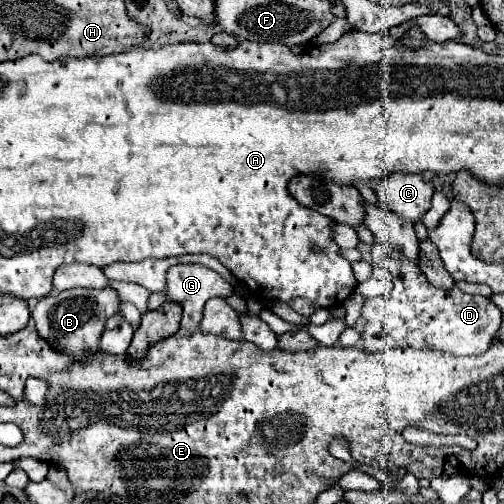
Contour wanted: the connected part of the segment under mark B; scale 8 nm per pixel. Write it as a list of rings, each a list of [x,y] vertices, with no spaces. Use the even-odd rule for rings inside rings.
[[[111,287],[105,289],[67,289],[43,297],[33,309],[31,317],[35,321],[37,333],[47,339],[55,349],[77,355],[83,359],[85,351],[99,351],[99,335],[103,333],[105,319],[113,317],[119,311],[117,291]]]

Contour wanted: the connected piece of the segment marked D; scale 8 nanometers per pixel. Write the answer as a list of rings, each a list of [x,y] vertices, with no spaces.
[[[359,243],[357,249],[362,259],[373,266],[373,275],[385,275],[385,291],[375,297],[365,297],[365,307],[355,323],[361,333],[361,347],[367,351],[383,349],[439,349],[457,355],[479,355],[495,339],[501,327],[501,309],[487,297],[463,293],[457,285],[439,289],[427,281],[423,271],[409,261],[399,249],[374,243]]]

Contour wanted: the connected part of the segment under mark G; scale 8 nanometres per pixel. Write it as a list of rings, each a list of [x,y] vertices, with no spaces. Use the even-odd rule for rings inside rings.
[[[175,265],[167,271],[167,297],[183,307],[181,331],[197,331],[203,307],[211,297],[233,295],[233,285],[203,265]]]

